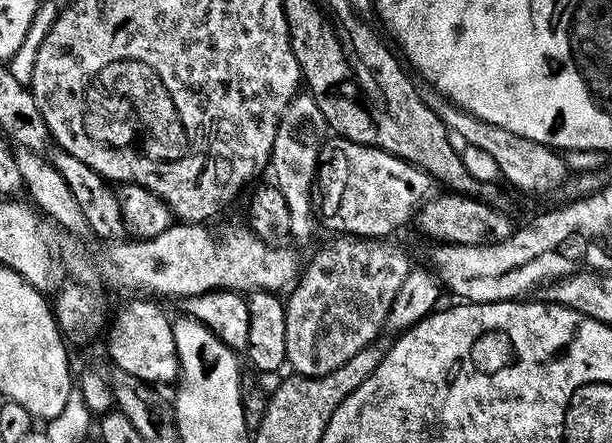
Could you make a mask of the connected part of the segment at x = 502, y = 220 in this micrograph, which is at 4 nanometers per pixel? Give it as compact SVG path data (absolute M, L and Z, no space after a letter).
M437 193L435 196L429 197L414 218L414 226L417 226L426 237L437 238L435 241L440 244L487 246L502 244L516 235L517 223L512 223L512 218L506 211L495 210L492 207L495 205L466 194L440 193L442 194Z

